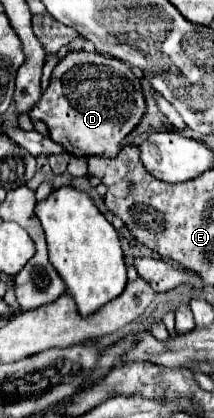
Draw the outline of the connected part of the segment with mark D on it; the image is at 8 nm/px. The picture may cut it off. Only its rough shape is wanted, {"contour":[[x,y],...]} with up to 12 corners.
{"contour":[[78,50],[32,108],[72,156],[116,156],[146,112],[126,62]]}

